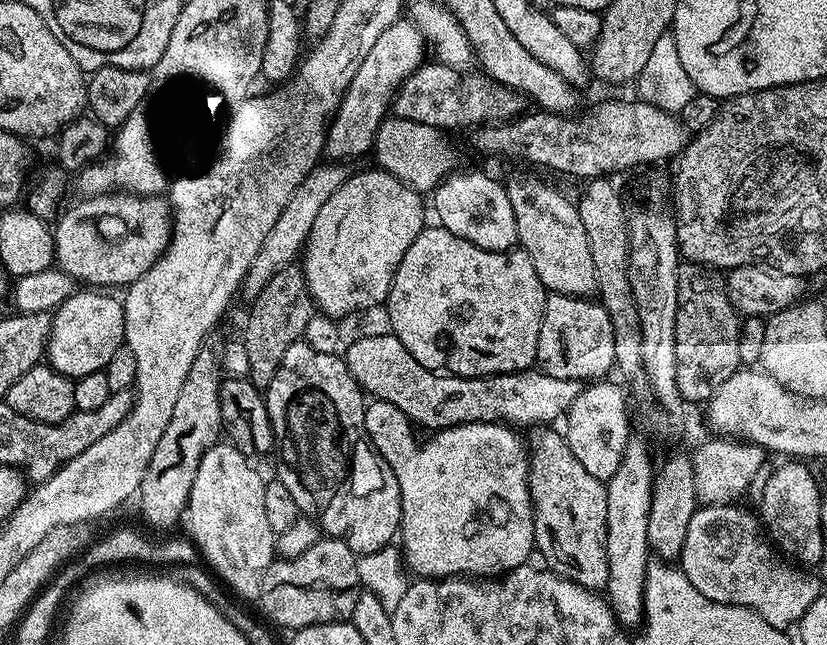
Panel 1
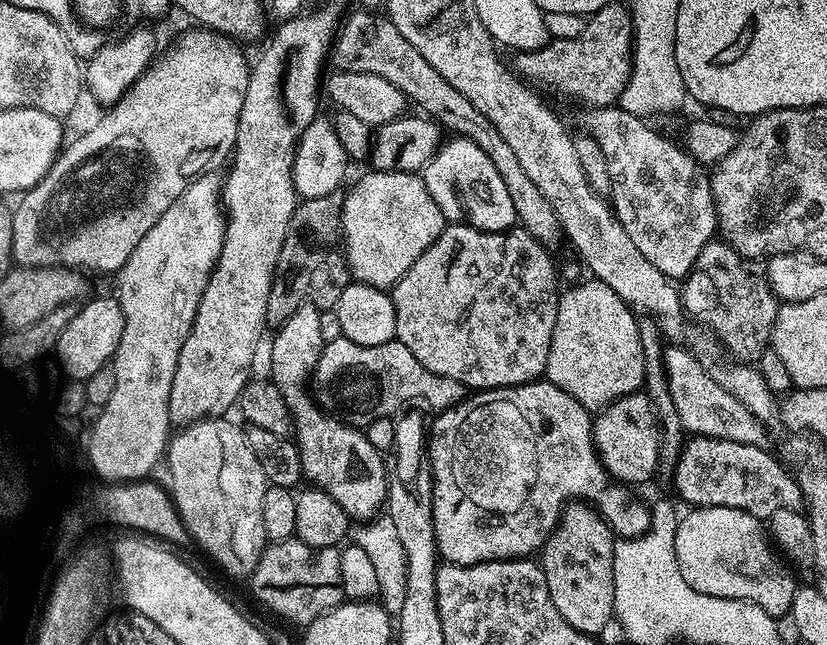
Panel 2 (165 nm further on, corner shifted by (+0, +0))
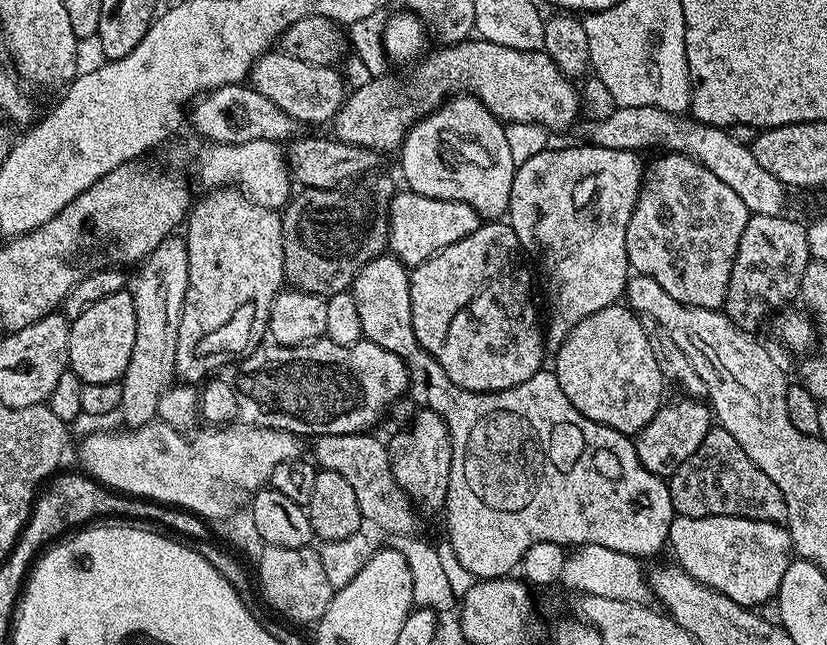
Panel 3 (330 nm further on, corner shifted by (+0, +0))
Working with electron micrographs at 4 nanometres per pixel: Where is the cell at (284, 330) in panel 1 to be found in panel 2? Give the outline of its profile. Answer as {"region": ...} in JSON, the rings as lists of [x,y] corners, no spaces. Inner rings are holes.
{"region":[[[343,191],[322,194],[322,198],[300,200],[290,218],[286,242],[276,267],[276,281],[268,303],[268,324],[279,326],[304,304],[313,304],[321,310],[335,309],[342,290],[350,282],[348,258],[342,247],[340,219],[344,209]]]}

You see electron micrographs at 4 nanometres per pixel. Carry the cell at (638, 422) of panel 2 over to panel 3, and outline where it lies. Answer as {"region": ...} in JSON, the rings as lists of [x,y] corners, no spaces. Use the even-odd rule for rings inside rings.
{"region":[[[680,398],[677,404],[665,403],[658,414],[650,418],[648,425],[641,432],[635,433],[634,443],[640,464],[646,466],[650,474],[672,477],[678,466],[682,466],[682,462],[686,462],[686,458],[690,458],[690,454],[702,446],[702,438],[706,438],[713,427],[714,413],[707,403],[696,398]]]}

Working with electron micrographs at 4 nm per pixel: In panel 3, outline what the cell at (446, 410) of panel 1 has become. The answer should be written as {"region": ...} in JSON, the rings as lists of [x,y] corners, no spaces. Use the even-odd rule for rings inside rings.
{"region":[[[327,338],[297,344],[294,348],[268,342],[254,349],[243,360],[221,368],[203,388],[199,393],[198,412],[203,419],[205,416],[212,426],[249,424],[255,428],[286,430],[301,438],[367,433],[375,429],[372,427],[379,422],[380,415],[388,408],[388,403],[407,393],[408,367],[402,358],[398,358],[398,354],[382,350],[382,346],[363,338],[350,346],[338,346]]]}

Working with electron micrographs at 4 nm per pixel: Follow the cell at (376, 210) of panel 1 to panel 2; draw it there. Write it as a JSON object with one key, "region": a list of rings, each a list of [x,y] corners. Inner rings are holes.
{"region":[[[368,170],[352,189],[347,189],[340,219],[342,247],[348,258],[351,279],[375,288],[391,290],[400,281],[402,274],[406,274],[406,270],[410,270],[410,266],[414,266],[422,253],[444,233],[445,227],[442,210],[438,210],[438,202],[430,198],[430,190],[426,190],[423,175]]]}

